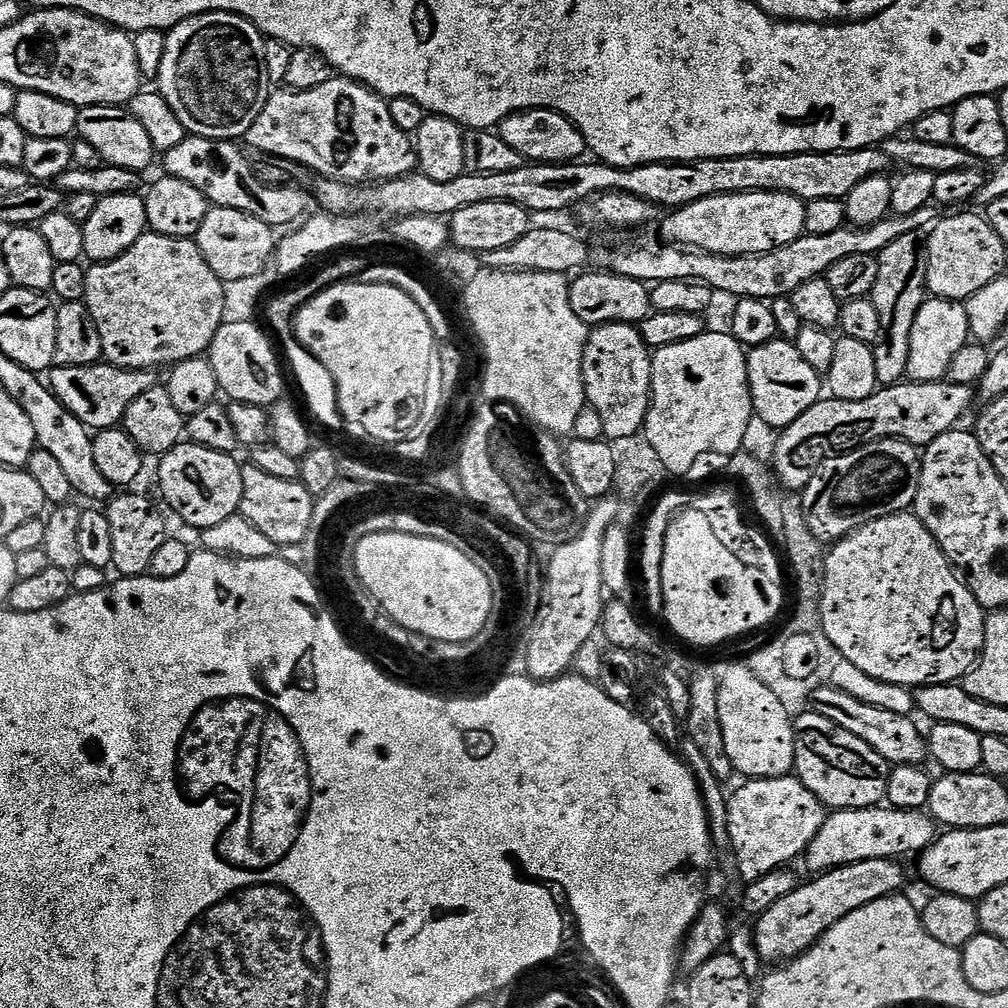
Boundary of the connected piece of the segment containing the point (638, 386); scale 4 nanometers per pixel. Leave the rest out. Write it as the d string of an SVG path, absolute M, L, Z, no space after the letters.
M598 324L589 331L582 362L584 399L587 407L598 410L602 418L602 430L609 441L643 433L648 406L652 402L652 357L650 347L635 324Z

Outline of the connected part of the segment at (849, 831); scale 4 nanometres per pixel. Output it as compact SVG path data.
M877 806L875 808L842 808L833 811L818 830L814 842L810 842L807 852L804 853L803 863L808 863L812 874L831 872L834 868L841 868L854 862L867 860L894 860L899 861L900 856L912 856L922 853L936 841L938 825L927 811L914 809L898 809L891 806Z

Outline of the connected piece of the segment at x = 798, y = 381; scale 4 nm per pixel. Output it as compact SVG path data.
M775 338L767 344L753 347L747 353L748 385L752 391L752 411L764 424L775 430L783 430L790 426L810 406L822 396L822 376L809 366L802 354L798 354L795 343L791 339Z

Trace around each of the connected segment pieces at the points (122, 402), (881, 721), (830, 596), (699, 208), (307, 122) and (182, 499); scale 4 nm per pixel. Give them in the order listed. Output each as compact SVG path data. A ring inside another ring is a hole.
M107 362L90 366L53 367L47 373L46 383L52 393L90 430L115 428L123 421L126 410L134 398L157 387L157 373L146 368L116 368Z
M831 686L816 688L812 692L811 707L822 718L830 718L842 730L850 730L850 734L858 734L862 742L874 746L882 758L888 760L889 765L923 765L929 759L928 742L925 733L920 733L920 728L915 724L912 716L902 714L890 714L890 710L878 710L866 702L860 702L851 694L842 694L842 690Z
M911 511L896 512L893 516L883 516L862 525L849 536L843 536L841 540L835 541L824 557L824 593L820 595L820 623L823 639L825 641L828 639L840 651L839 655L843 659L854 662L854 666L858 666L858 670L863 670L865 674L870 674L870 678L878 678L882 682L891 684L901 684L903 688L913 690L921 688L924 684L955 684L963 681L964 677L972 671L980 651L984 649L985 619L985 609L981 608L974 594L966 587L956 569L952 567L946 554L940 548L940 543Z
M738 192L702 198L663 217L663 239L669 244L698 248L719 256L757 256L805 235L804 205L805 201L789 192Z
M341 75L314 86L314 90L273 91L242 140L253 153L265 152L272 156L268 158L292 160L301 169L317 172L317 177L345 180L357 186L406 176L417 167L413 141L390 118L388 100L359 80Z
M182 442L159 461L164 500L195 530L203 530L237 515L242 502L242 464L235 455Z

